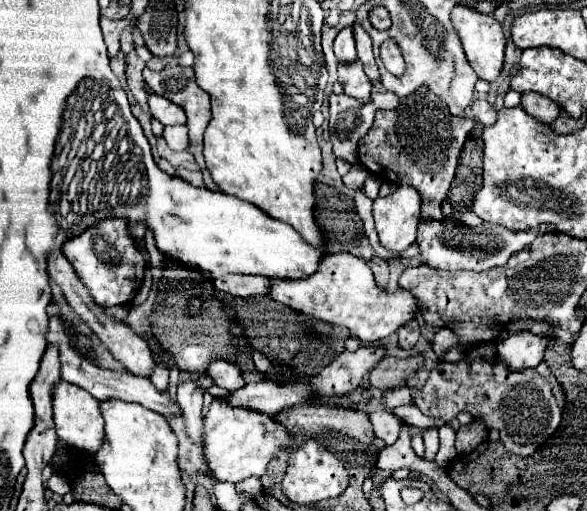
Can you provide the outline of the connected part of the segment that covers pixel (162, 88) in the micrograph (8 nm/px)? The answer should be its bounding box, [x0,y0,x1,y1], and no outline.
[143,66,211,166]

